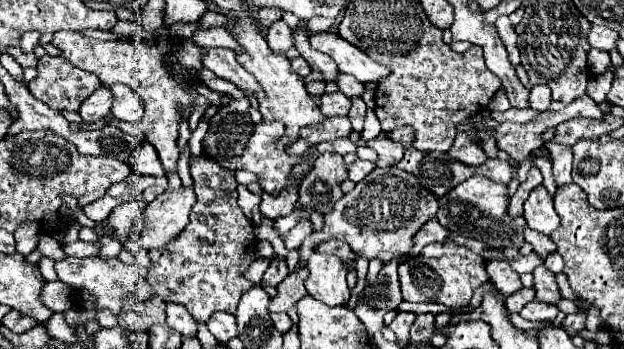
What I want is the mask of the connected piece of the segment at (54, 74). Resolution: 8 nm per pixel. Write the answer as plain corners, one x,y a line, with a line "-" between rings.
53,56
39,58
37,72
39,72
37,78
29,82
29,92
33,94
33,98
45,102
53,110
71,110
71,112
77,112
79,106
83,104
83,100
87,96
91,96
101,86
101,80
95,74
75,68
71,62
67,62
61,56
57,56
57,58
53,58

